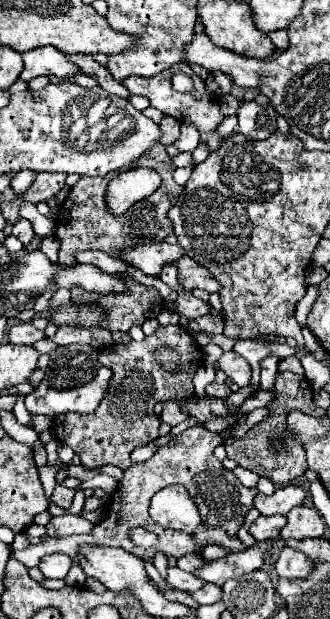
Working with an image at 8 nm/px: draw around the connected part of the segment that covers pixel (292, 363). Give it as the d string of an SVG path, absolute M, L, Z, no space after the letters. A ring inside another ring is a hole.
M289 356L289 358L283 358L279 362L279 372L285 372L285 370L291 370L297 376L303 376L303 366L301 366L301 362L299 362L297 356Z

